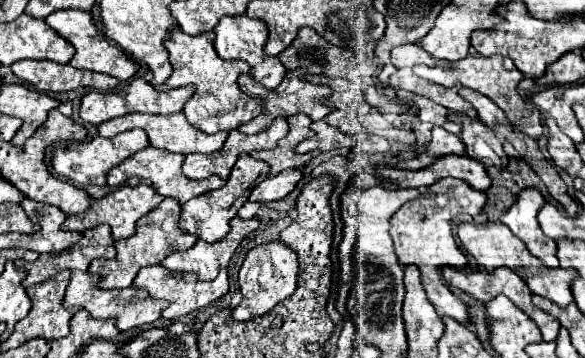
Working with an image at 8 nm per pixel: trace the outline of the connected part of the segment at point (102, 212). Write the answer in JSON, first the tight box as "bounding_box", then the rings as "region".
{"bounding_box":[62,185,164,241],"region":[[[124,185],[124,187],[118,187],[114,189],[112,193],[100,197],[100,199],[94,199],[92,201],[92,207],[88,207],[88,211],[84,211],[84,215],[68,215],[66,221],[62,223],[62,229],[64,231],[70,231],[70,229],[76,229],[76,231],[86,231],[86,229],[92,229],[96,225],[102,225],[102,223],[108,223],[112,227],[112,237],[114,241],[120,241],[120,239],[128,239],[132,237],[134,233],[134,227],[136,227],[136,221],[140,217],[144,217],[148,211],[152,211],[156,207],[156,203],[160,203],[164,197],[160,197],[150,185],[136,185],[136,187],[130,187],[130,185]]]}

